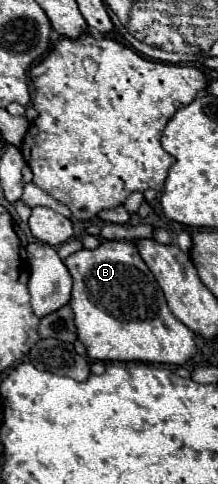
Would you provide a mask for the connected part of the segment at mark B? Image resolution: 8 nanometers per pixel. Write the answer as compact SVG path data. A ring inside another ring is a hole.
M102 241L98 249L80 249L74 255L66 257L64 265L74 279L70 307L74 311L78 341L86 347L86 353L92 361L142 361L184 365L196 353L192 331L172 315L162 289L158 287L154 275L142 261L132 241Z

